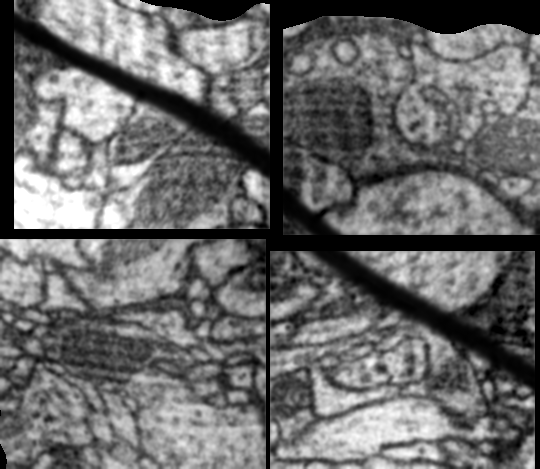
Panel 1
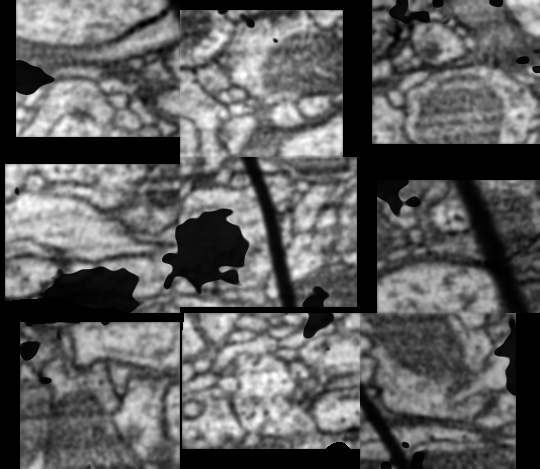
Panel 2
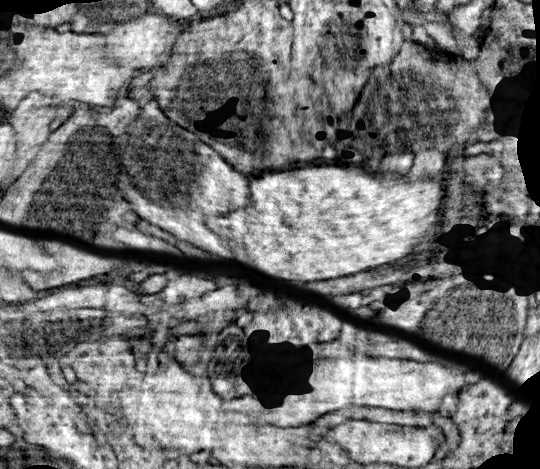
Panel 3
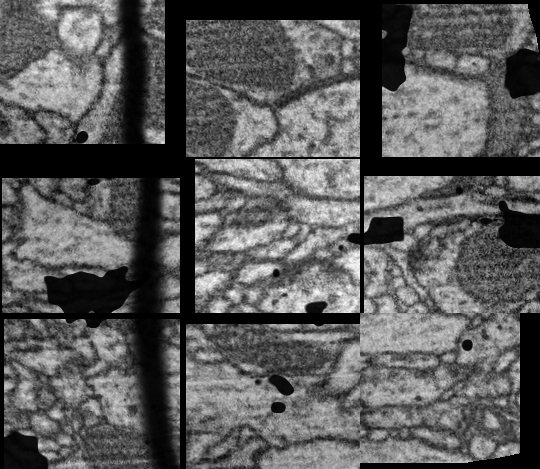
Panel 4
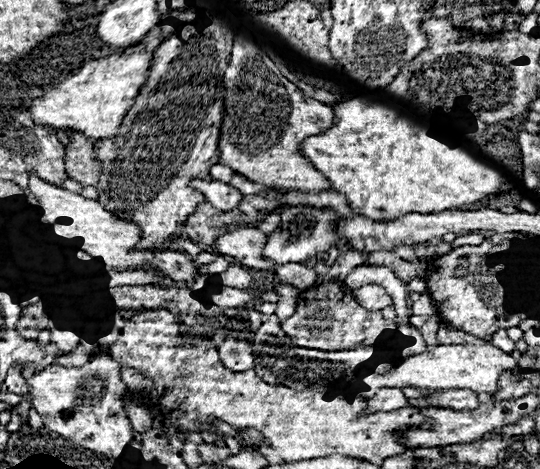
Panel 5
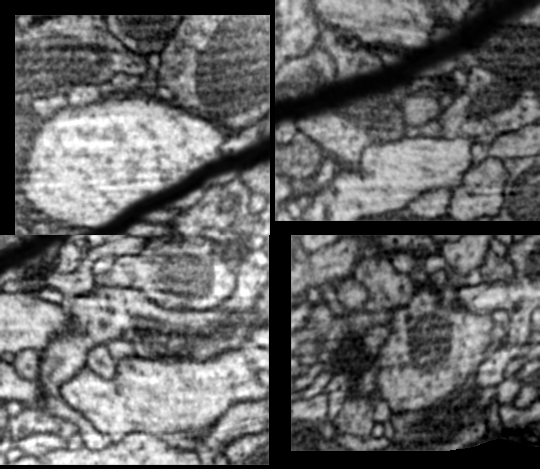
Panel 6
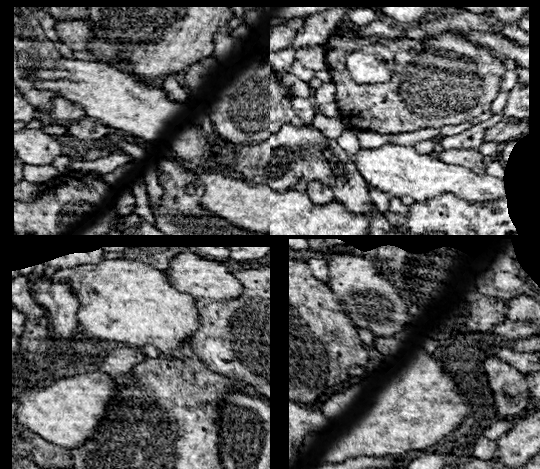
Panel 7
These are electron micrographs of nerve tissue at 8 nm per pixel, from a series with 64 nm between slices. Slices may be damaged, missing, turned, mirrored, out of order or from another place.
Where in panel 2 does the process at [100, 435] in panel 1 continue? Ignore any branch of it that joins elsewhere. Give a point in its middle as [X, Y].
[327, 219]

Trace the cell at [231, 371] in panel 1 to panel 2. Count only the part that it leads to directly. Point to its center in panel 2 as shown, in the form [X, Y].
[210, 163]

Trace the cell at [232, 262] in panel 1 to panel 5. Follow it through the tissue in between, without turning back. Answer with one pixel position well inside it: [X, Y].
[247, 246]

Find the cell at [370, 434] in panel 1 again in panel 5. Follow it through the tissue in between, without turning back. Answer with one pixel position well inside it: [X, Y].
[464, 367]

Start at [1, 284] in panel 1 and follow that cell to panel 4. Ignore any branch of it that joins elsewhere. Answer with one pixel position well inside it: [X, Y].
[24, 277]

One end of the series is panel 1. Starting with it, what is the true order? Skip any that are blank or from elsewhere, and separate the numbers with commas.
1, 2, 3, 4, 5, 6, 7

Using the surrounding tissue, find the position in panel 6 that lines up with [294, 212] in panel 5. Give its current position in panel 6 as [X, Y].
[242, 190]

